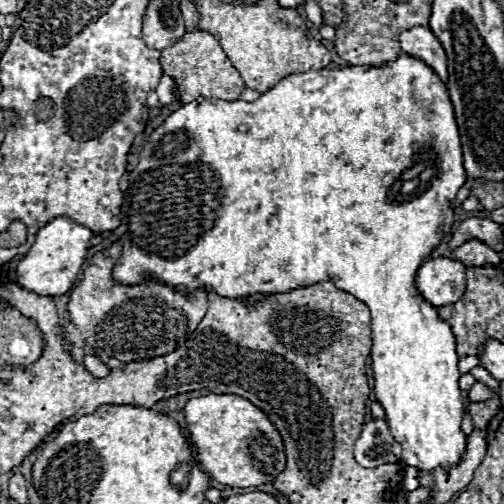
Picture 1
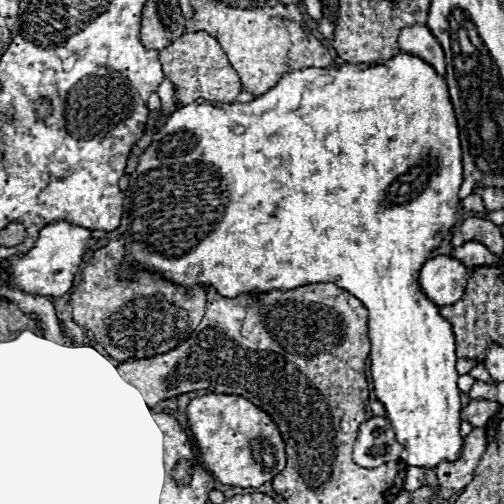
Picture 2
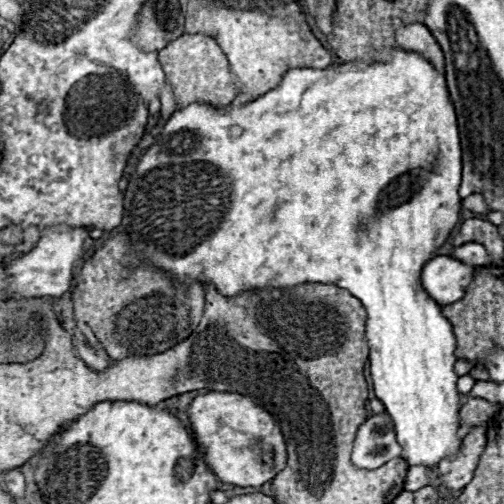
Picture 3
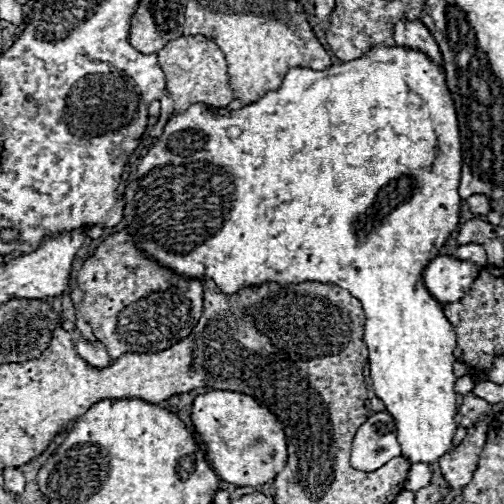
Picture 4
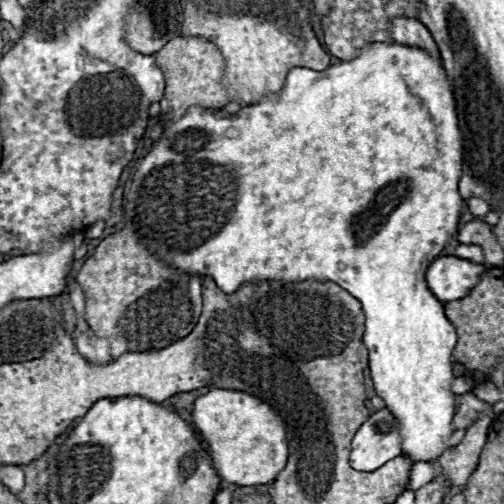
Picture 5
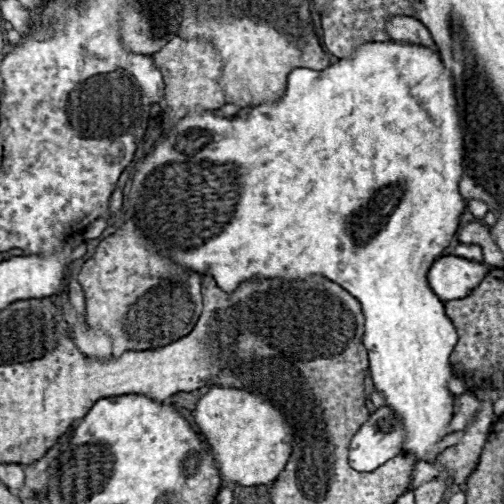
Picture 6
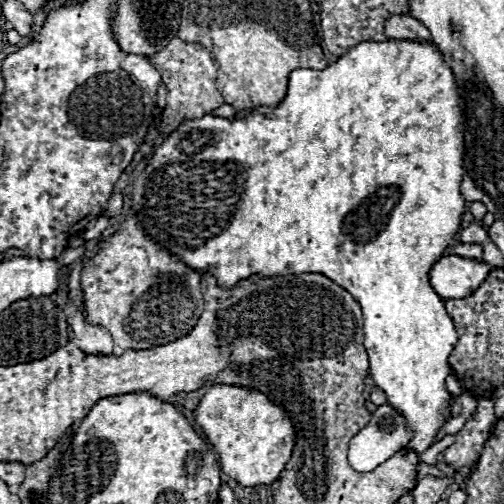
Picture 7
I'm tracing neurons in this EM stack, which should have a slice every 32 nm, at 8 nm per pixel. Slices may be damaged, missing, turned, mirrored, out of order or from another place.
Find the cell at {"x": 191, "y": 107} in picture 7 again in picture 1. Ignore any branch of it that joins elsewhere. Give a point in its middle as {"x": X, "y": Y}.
{"x": 198, "y": 64}

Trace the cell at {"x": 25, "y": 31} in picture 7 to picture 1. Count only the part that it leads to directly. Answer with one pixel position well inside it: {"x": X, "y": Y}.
{"x": 6, "y": 3}

